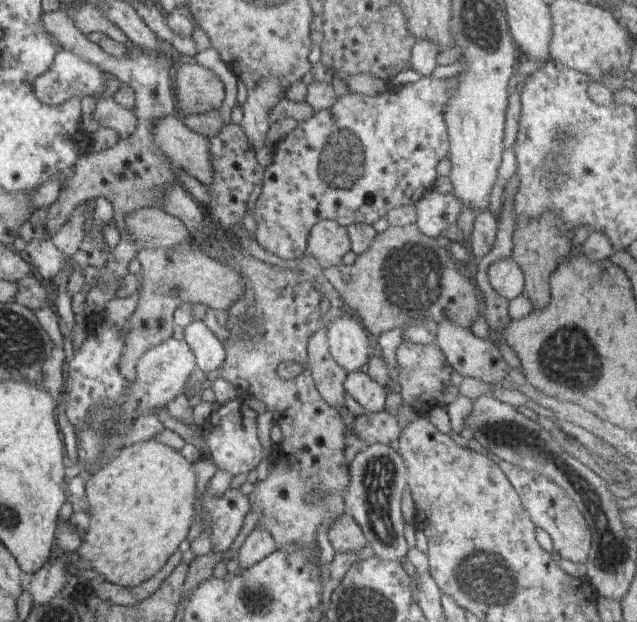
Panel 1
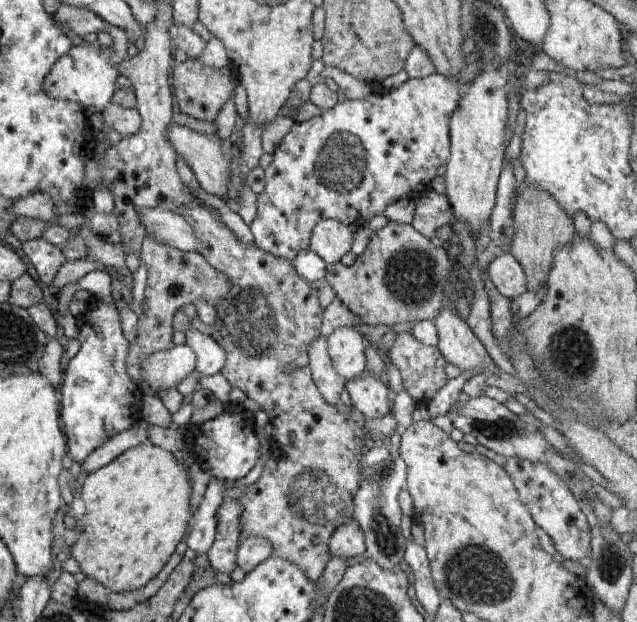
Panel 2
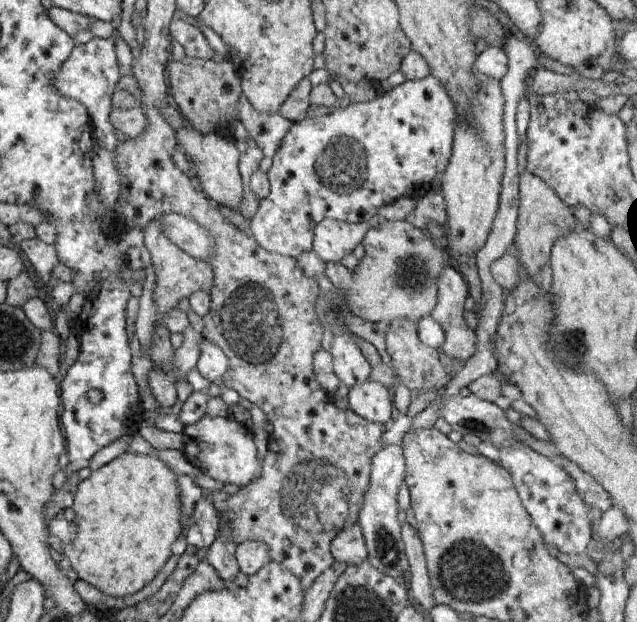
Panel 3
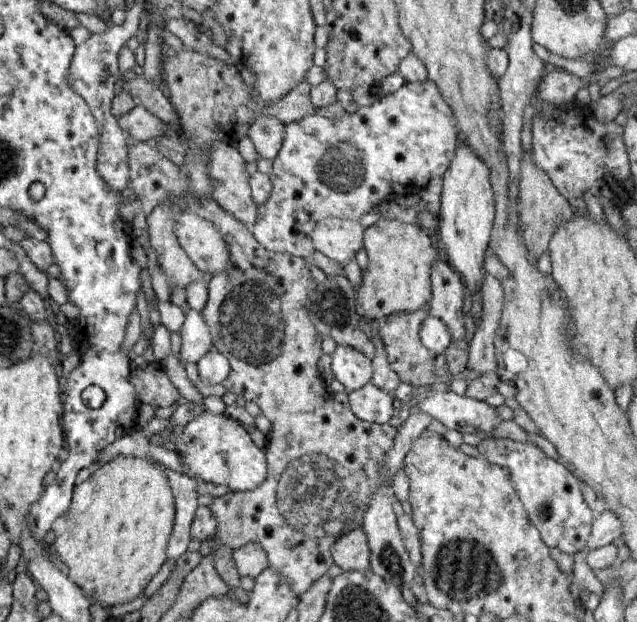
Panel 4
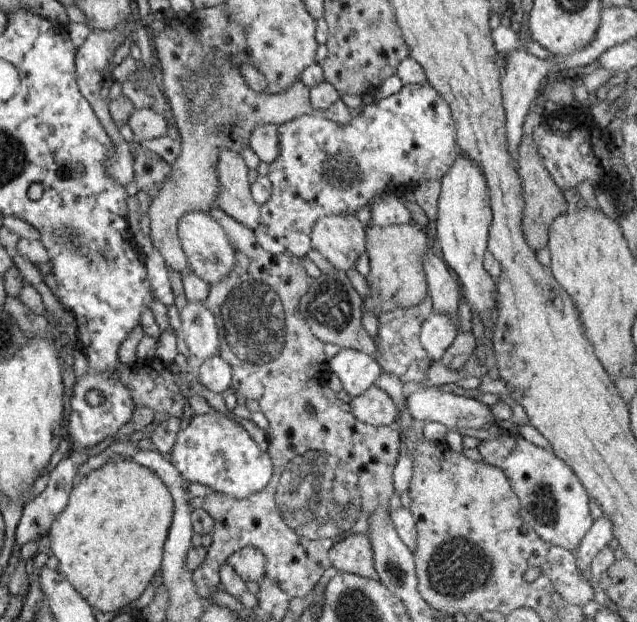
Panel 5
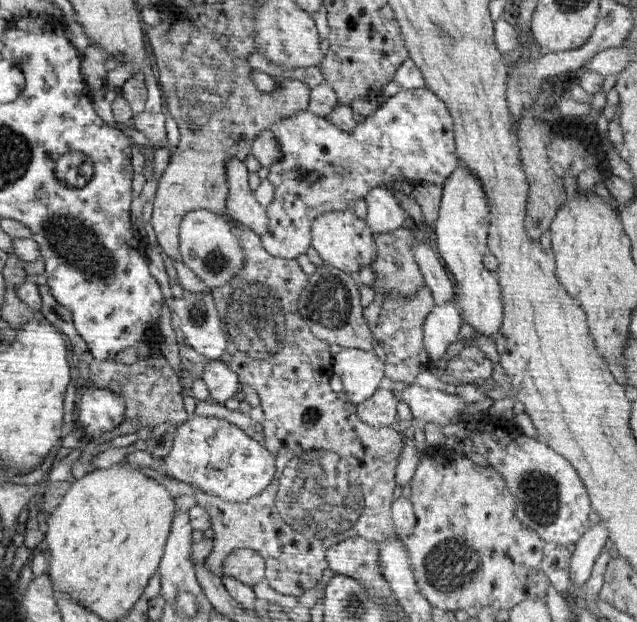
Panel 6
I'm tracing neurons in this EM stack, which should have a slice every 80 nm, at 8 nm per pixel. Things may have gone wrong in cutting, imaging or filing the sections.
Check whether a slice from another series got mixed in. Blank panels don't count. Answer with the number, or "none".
none

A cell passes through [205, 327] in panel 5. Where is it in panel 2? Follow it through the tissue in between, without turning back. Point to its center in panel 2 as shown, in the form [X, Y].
[163, 371]

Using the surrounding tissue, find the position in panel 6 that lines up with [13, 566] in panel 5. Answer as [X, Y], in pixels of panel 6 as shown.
[13, 566]

